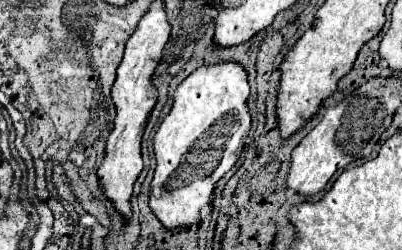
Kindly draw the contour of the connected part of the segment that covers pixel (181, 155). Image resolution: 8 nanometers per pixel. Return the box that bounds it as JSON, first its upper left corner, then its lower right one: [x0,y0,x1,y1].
[148,62,252,230]

